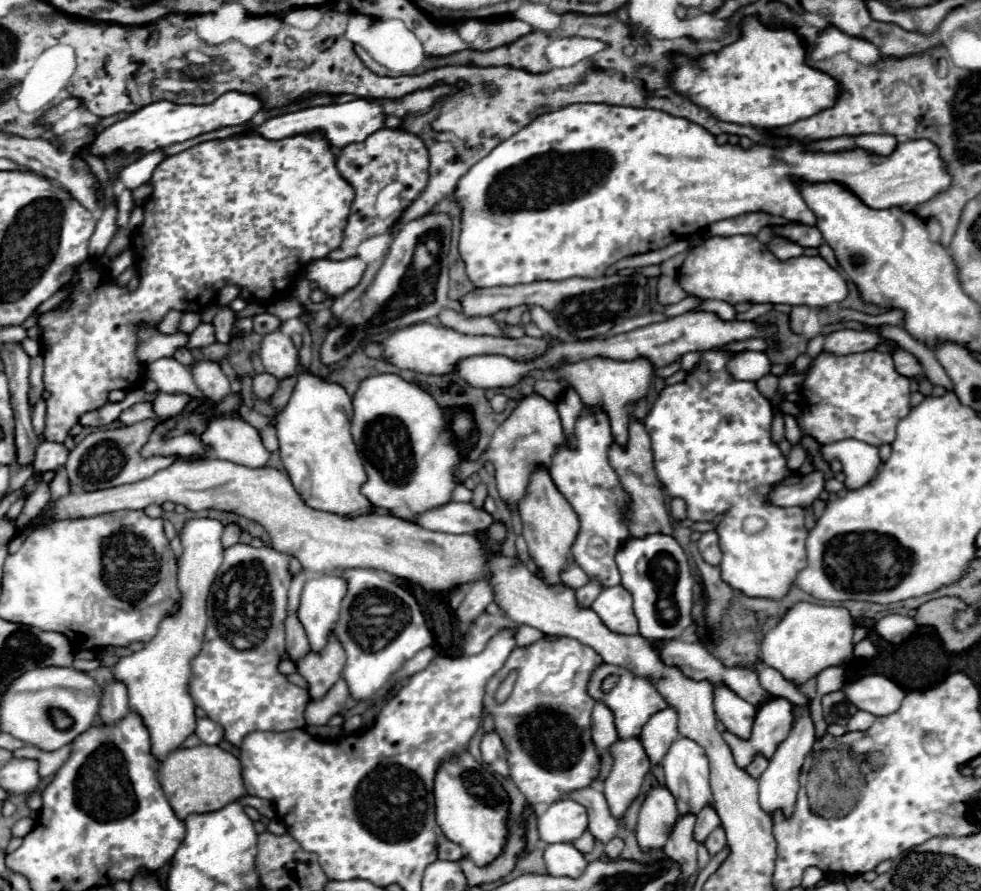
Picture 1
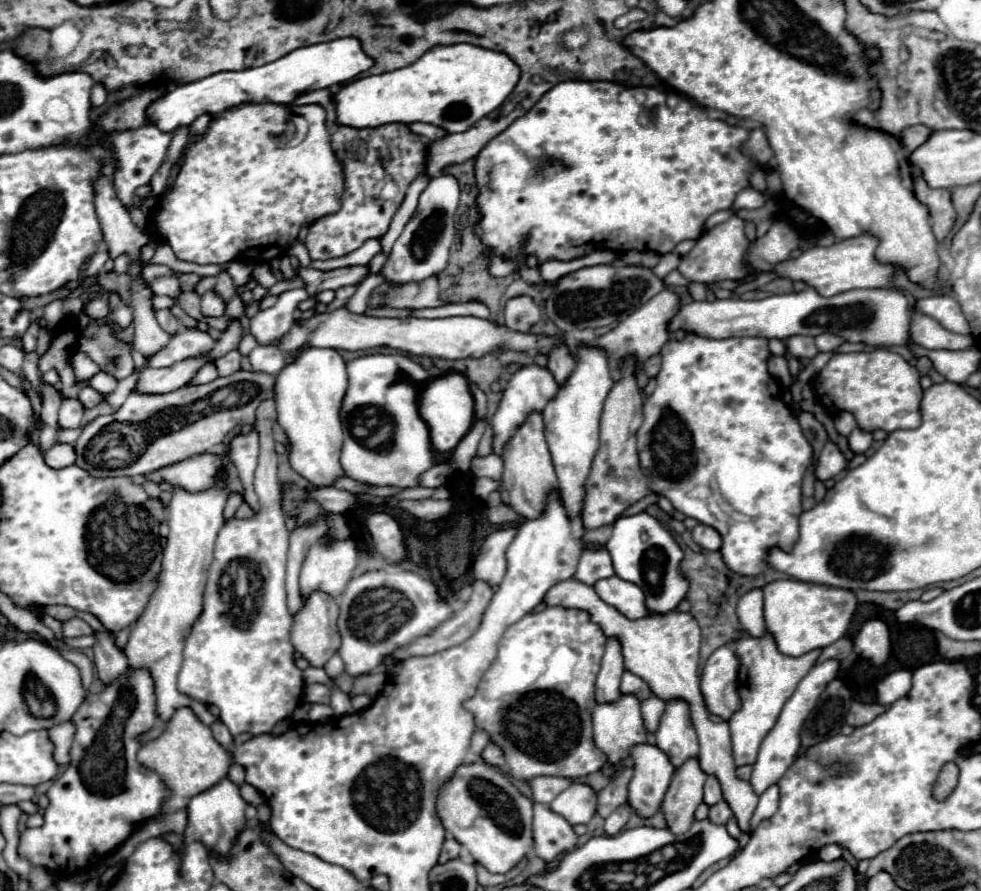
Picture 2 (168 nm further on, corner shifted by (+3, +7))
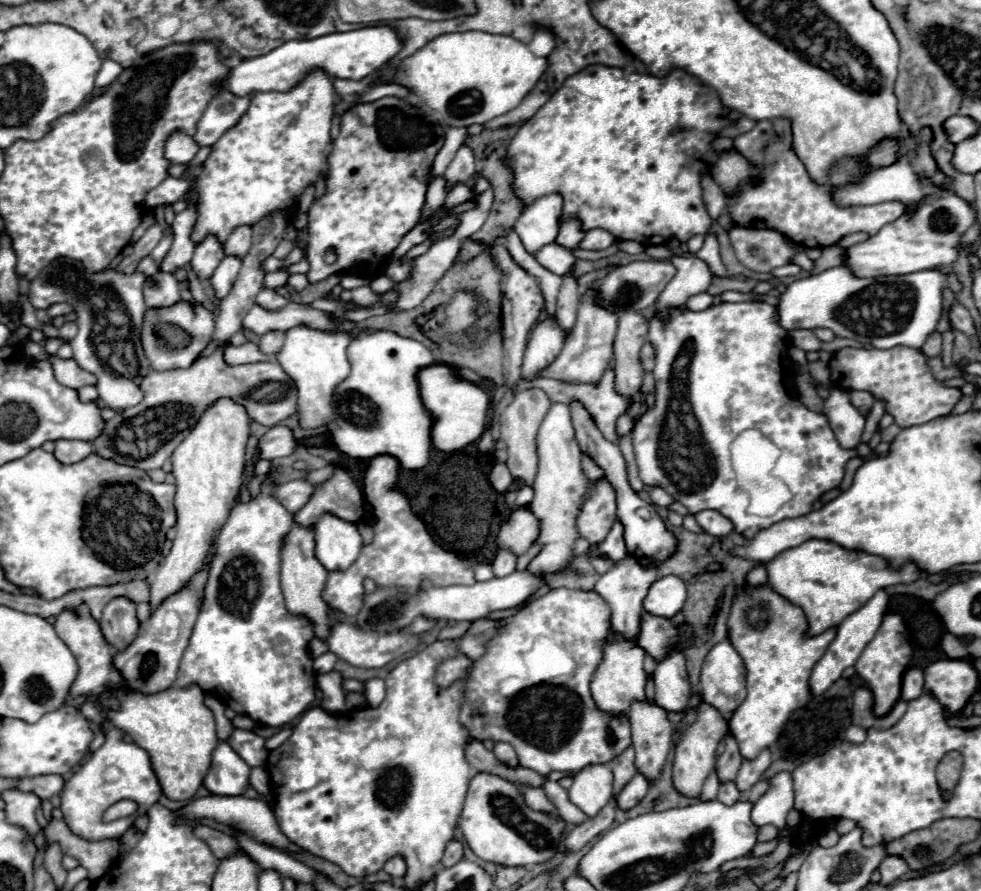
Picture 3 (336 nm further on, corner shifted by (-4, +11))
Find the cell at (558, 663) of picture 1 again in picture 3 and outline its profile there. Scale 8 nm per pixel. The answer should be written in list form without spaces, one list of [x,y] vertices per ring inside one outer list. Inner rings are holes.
[[[558,588],[558,590],[550,590],[546,592],[544,596],[532,600],[528,606],[524,606],[518,614],[506,618],[506,620],[500,620],[500,626],[502,630],[492,636],[488,642],[486,642],[486,652],[484,656],[480,656],[478,660],[470,660],[468,656],[464,654],[456,654],[452,658],[446,658],[438,668],[436,668],[436,686],[440,688],[448,688],[452,686],[456,680],[464,680],[464,686],[466,686],[466,696],[464,696],[464,702],[462,702],[462,708],[460,708],[460,724],[468,730],[468,734],[476,740],[494,740],[494,742],[508,742],[512,744],[512,748],[516,750],[518,754],[518,760],[520,760],[520,766],[524,768],[530,768],[530,770],[536,770],[538,774],[546,776],[548,772],[556,770],[556,772],[578,772],[582,770],[584,766],[590,766],[590,764],[608,764],[612,758],[616,758],[618,754],[622,754],[630,744],[630,722],[624,714],[608,714],[608,712],[602,712],[592,694],[590,694],[590,678],[596,670],[596,666],[600,664],[602,660],[602,648],[604,648],[604,640],[608,636],[608,630],[610,630],[610,608],[608,604],[604,602],[602,596],[598,596],[596,592],[584,592],[584,590],[568,590],[568,588]]]

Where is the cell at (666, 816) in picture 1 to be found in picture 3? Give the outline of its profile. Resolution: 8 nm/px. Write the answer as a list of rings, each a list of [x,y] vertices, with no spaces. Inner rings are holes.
[[[634,700],[630,704],[628,712],[630,724],[632,724],[632,746],[636,750],[636,768],[640,774],[644,774],[648,780],[654,780],[660,776],[666,756],[672,746],[672,724],[668,720],[668,712],[660,708],[658,704],[652,704],[650,700]]]

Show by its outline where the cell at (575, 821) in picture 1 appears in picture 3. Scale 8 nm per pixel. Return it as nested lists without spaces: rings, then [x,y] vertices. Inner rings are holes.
[[[592,764],[574,776],[574,784],[568,790],[570,802],[576,804],[586,816],[596,816],[600,808],[612,798],[614,774],[606,764]]]

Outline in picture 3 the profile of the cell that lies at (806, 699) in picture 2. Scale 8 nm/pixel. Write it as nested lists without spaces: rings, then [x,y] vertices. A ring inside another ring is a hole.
[[[882,588],[874,594],[874,598],[870,598],[862,608],[858,608],[856,612],[852,612],[840,626],[838,626],[838,634],[836,638],[832,640],[832,644],[828,646],[826,654],[816,662],[814,670],[812,670],[812,676],[810,676],[810,690],[812,694],[822,694],[826,692],[840,676],[842,672],[848,668],[848,666],[854,666],[854,662],[858,660],[858,656],[862,654],[864,646],[872,640],[872,636],[876,634],[876,628],[880,628],[880,620],[884,618],[884,610],[888,606],[888,592]]]

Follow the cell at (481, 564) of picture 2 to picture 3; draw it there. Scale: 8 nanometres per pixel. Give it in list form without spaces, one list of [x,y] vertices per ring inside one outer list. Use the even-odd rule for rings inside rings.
[[[518,508],[502,524],[498,532],[498,548],[506,548],[514,554],[524,554],[540,536],[540,522],[528,508]]]

